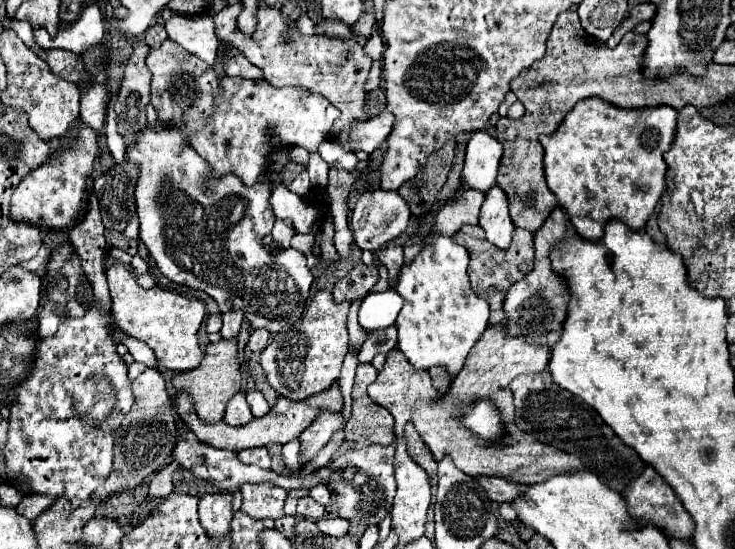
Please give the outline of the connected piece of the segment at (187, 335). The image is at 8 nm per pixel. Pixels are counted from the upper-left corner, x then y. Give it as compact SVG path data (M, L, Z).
M123 263L111 265L105 271L105 275L107 275L109 291L111 291L111 301L113 301L111 313L115 317L117 327L123 333L127 333L139 341L145 341L155 351L159 363L167 369L189 371L201 363L203 353L199 349L197 331L207 313L203 301L191 301L191 299L187 299L175 291L163 289L159 285L155 285L151 289L143 289L135 281L133 271L129 267L125 267Z

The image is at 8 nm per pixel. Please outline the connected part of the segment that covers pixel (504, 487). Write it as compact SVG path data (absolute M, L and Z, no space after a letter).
M477 477L477 483L485 489L487 497L491 501L497 501L497 503L503 503L503 501L509 503L509 499L515 499L517 495L525 493L525 485L505 481L499 477Z

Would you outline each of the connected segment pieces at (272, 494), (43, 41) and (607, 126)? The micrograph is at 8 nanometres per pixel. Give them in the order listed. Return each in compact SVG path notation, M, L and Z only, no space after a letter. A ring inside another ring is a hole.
M245 483L241 489L243 505L241 511L251 515L253 519L279 519L283 517L283 503L287 491L281 487L273 487L271 483Z
M87 5L81 9L79 19L73 23L61 23L57 35L51 37L45 27L33 29L33 39L41 49L67 49L73 53L83 53L89 47L101 43L105 35L103 13L97 5Z
M591 97L577 103L553 135L541 137L541 143L545 147L547 185L555 193L559 205L569 215L569 221L573 223L579 237L591 243L601 241L605 225L611 219L623 221L633 231L641 231L645 227L661 195L667 191L667 163L663 159L663 153L671 147L675 139L675 127L677 111L673 111L673 107L645 107L629 111L617 109L603 99Z

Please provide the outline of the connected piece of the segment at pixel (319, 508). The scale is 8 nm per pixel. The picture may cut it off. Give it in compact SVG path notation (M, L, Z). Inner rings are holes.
M301 497L299 501L297 501L297 513L301 515L301 517L309 517L309 519L321 519L323 515L325 515L325 507L323 505L319 505L313 497Z

